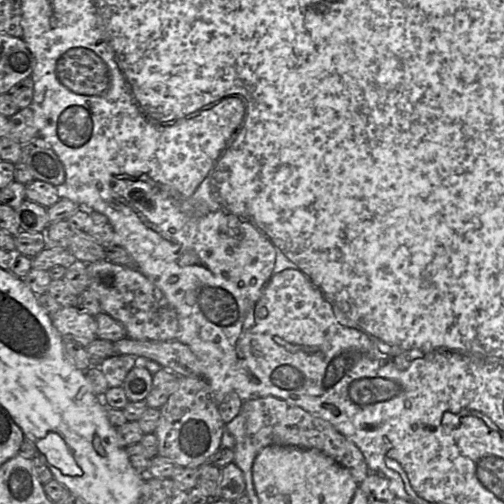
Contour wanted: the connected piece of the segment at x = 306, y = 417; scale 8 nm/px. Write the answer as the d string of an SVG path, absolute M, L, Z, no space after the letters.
M267 396L245 400L240 412L245 419L247 435L257 452L270 445L317 449L346 467L357 484L363 482L370 470L361 450L328 421L283 399Z

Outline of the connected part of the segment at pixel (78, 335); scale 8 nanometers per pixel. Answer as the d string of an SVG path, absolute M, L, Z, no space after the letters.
M77 306L62 307L50 315L53 325L63 338L71 338L87 347L97 338L97 322L94 316Z

